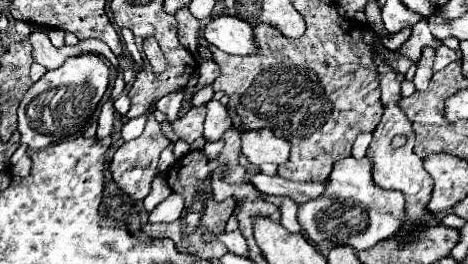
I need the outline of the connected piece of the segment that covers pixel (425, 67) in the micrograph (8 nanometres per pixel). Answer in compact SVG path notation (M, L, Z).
M422 48L421 58L417 62L416 78L414 78L414 84L420 92L428 88L430 78L434 76L434 58L436 58L434 48Z

